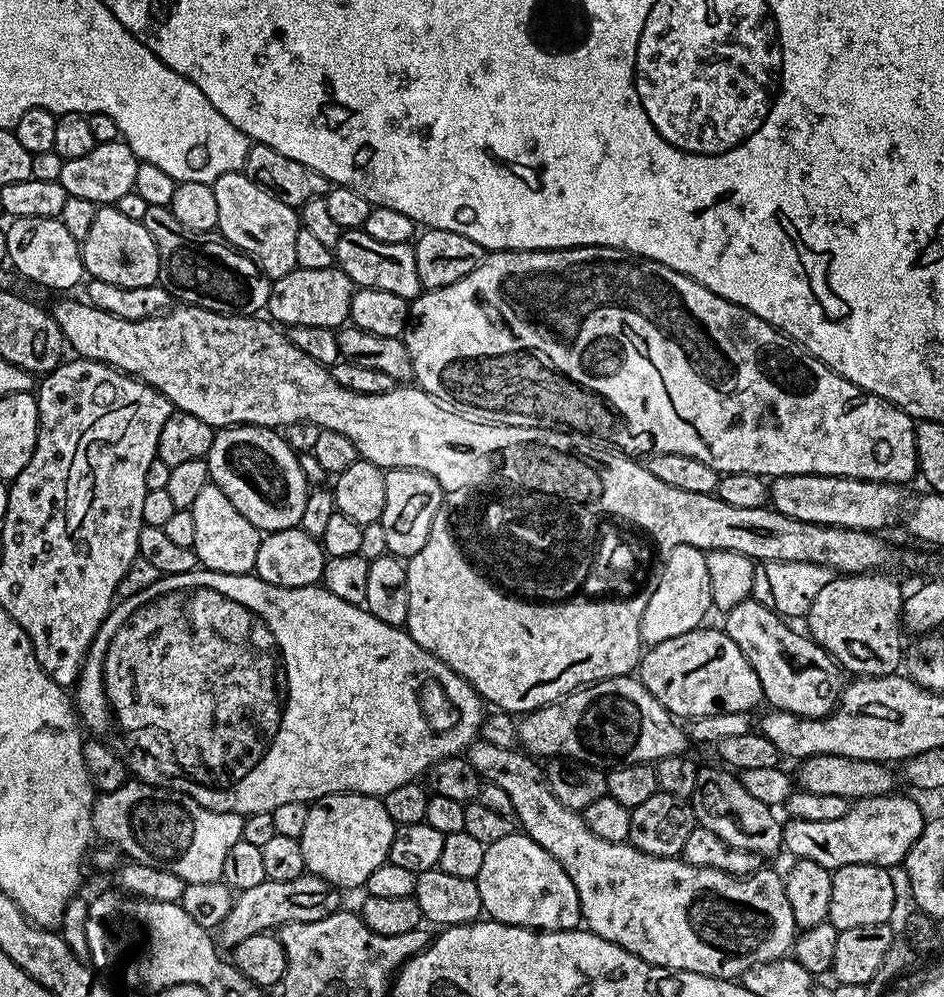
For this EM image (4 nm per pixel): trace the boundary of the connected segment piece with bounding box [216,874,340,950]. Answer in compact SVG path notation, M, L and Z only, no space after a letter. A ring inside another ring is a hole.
M311 874L290 879L288 882L263 880L253 889L239 893L233 899L231 910L217 931L217 941L223 949L226 947L226 950L231 950L243 939L253 937L254 934L278 930L290 922L318 921L338 910L339 896L339 889Z

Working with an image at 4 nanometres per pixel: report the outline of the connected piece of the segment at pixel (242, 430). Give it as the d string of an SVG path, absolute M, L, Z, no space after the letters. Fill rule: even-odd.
M234 424L213 435L207 454L208 475L234 502L234 510L261 533L295 528L301 523L310 485L302 474L300 457L280 436L279 431L257 424Z

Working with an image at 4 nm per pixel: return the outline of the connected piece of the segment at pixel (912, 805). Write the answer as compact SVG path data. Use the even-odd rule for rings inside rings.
M901 794L871 796L855 801L848 813L834 822L806 822L789 819L784 824L783 851L796 860L818 862L818 866L835 870L847 864L873 864L889 870L903 865L910 846L918 842L926 815L916 800Z

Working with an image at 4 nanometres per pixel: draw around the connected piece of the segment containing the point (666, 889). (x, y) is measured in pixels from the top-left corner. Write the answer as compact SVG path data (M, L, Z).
M477 738L466 749L466 756L481 781L502 786L502 790L510 794L515 819L518 824L520 819L524 827L521 828L523 835L538 842L538 846L549 852L564 867L566 874L570 874L570 882L574 882L574 890L578 890L583 923L587 931L598 938L616 944L655 968L671 968L674 972L693 972L730 981L743 977L744 972L750 970L750 966L758 966L758 962L782 960L791 953L798 925L786 899L781 873L771 872L764 866L753 876L731 876L722 870L690 866L682 858L651 856L627 842L606 842L606 838L598 838L598 834L586 826L577 809L558 802L548 785L545 769L539 768L531 755Z

